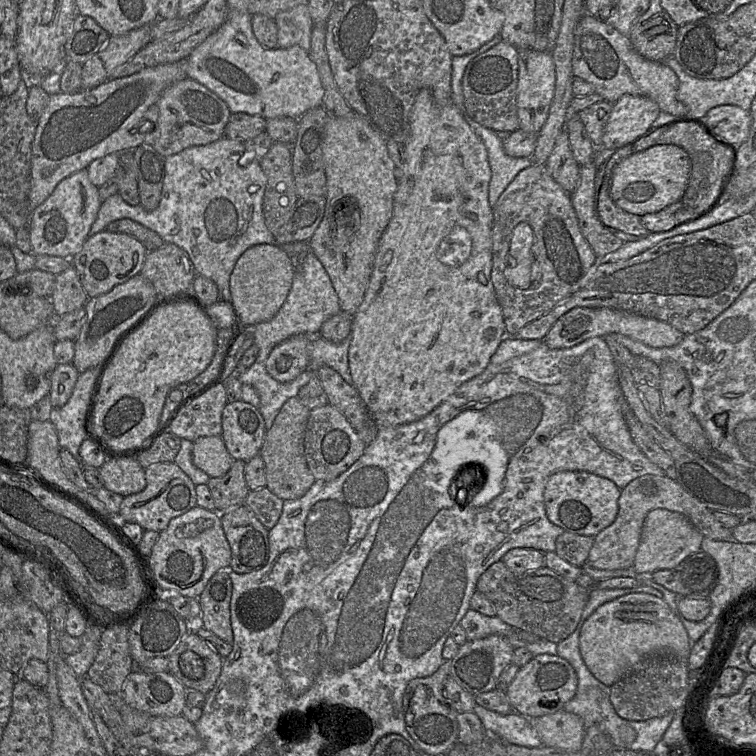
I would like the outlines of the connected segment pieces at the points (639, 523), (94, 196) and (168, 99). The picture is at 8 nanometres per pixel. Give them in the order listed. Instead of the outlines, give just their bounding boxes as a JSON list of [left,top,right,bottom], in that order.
[[587,474,733,570],[28,169,102,258],[152,78,231,157]]

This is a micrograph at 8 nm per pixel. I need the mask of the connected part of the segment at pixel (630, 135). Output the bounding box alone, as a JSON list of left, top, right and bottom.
[602,95,660,150]

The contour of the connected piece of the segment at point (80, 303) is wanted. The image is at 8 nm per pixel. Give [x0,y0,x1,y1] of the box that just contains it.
[51,265,88,317]

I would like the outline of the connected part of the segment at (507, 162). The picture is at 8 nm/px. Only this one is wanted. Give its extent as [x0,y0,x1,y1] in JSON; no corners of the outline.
[462,113,533,208]

